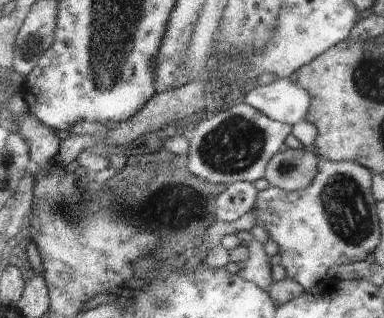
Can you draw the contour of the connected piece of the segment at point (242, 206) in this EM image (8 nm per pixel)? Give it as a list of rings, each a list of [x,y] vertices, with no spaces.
[[[240,182],[234,186],[230,186],[227,190],[217,196],[217,204],[220,205],[220,214],[217,220],[223,220],[226,223],[235,222],[242,217],[245,213],[248,213],[255,207],[259,191],[256,190],[252,182]]]

